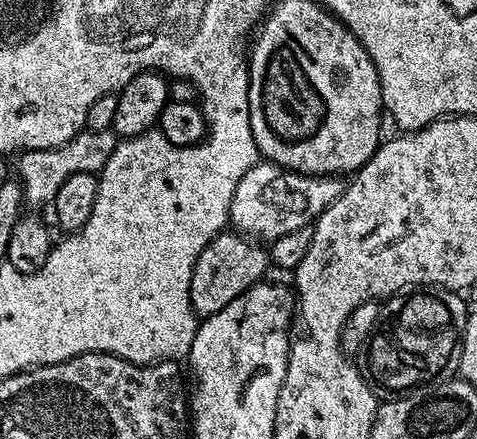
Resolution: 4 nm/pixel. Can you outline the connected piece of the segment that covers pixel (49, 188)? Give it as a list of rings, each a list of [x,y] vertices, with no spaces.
[[[85,128],[77,132],[75,138],[69,139],[63,146],[24,151],[18,157],[20,160],[17,176],[24,186],[26,203],[29,206],[48,205],[52,203],[67,177],[79,173],[100,173],[118,142],[118,137],[112,129],[91,131]]]

